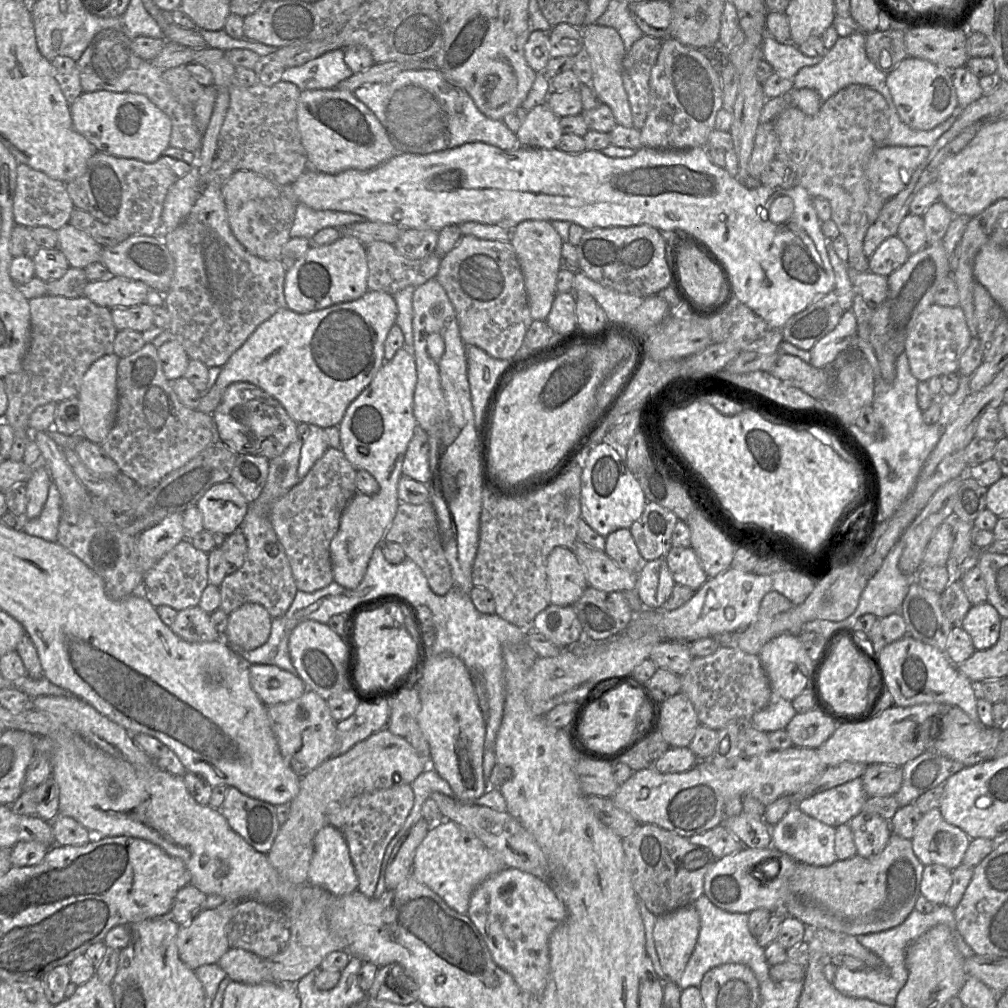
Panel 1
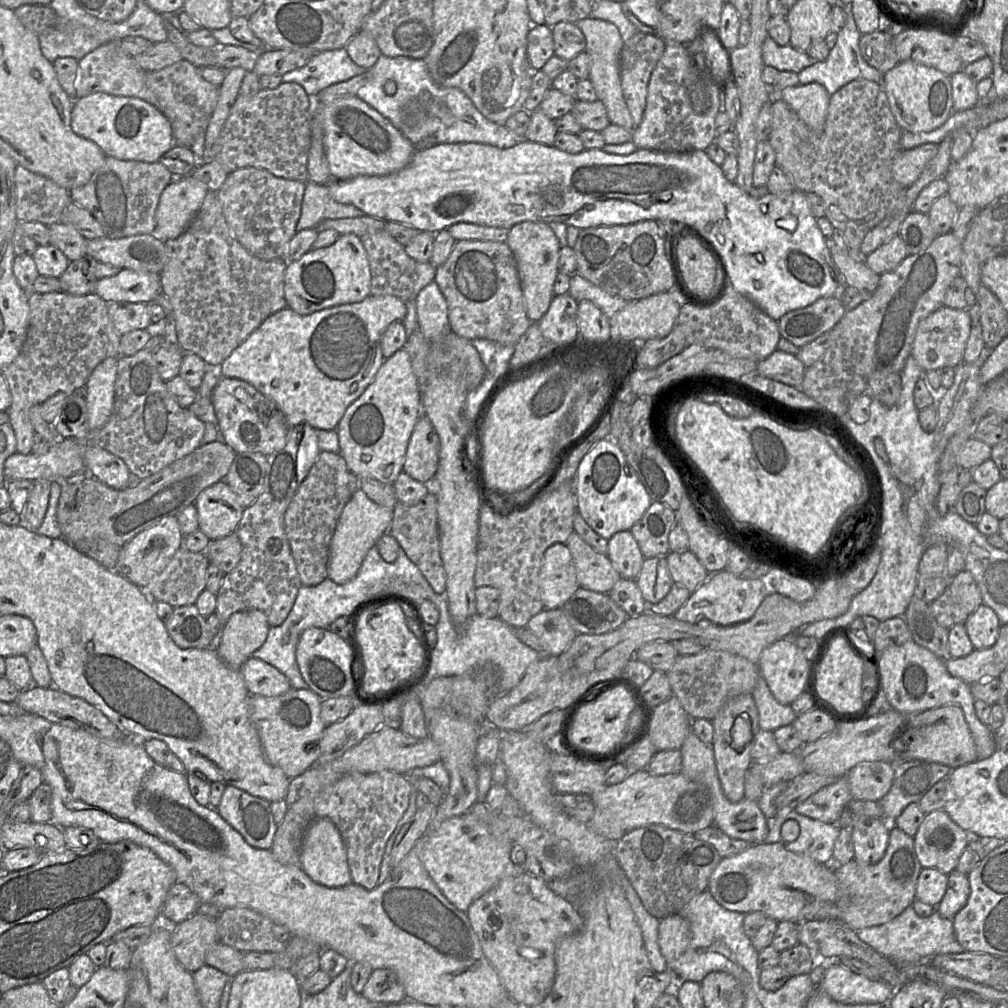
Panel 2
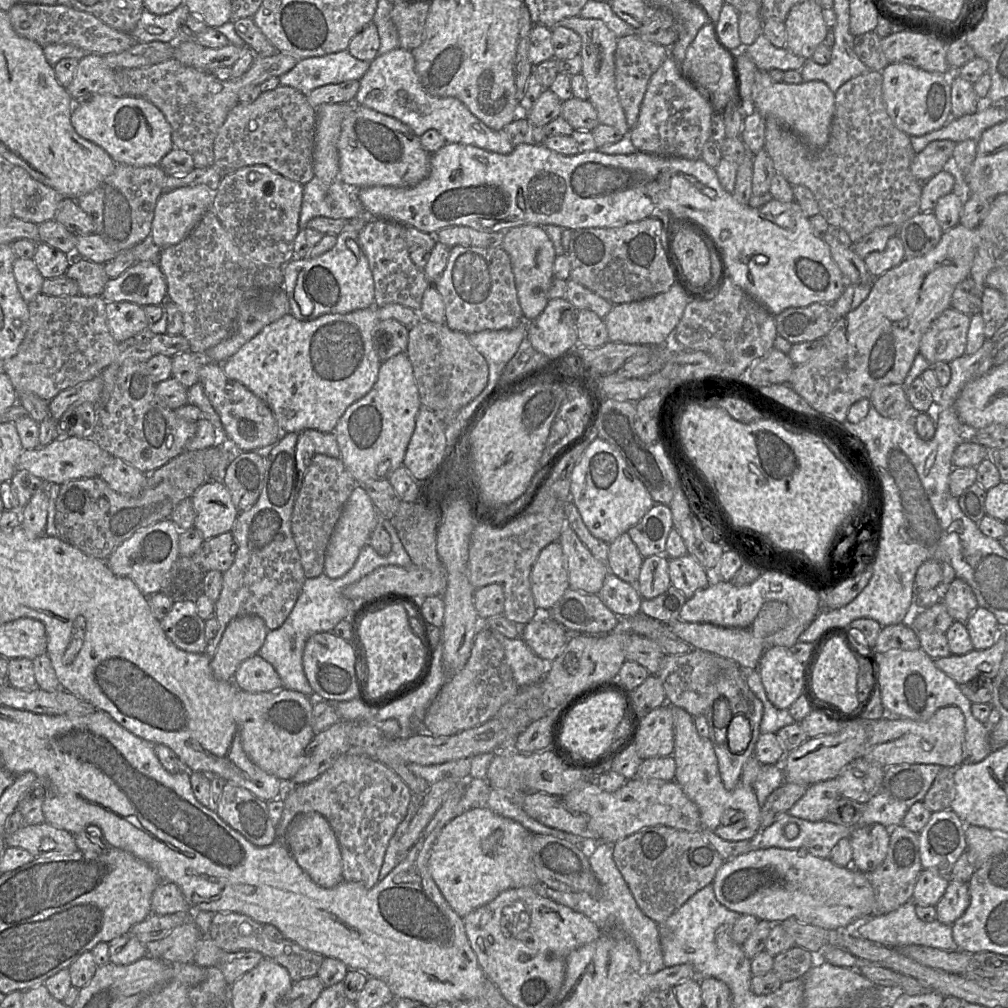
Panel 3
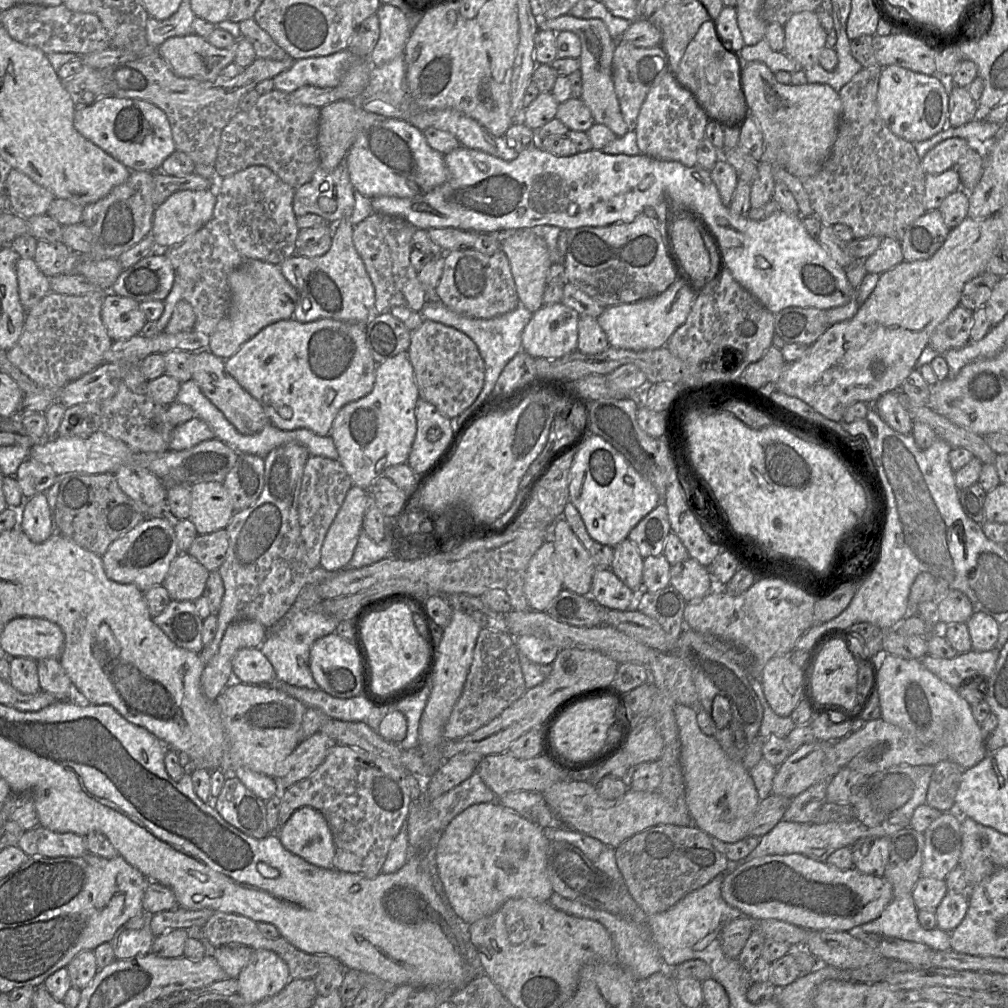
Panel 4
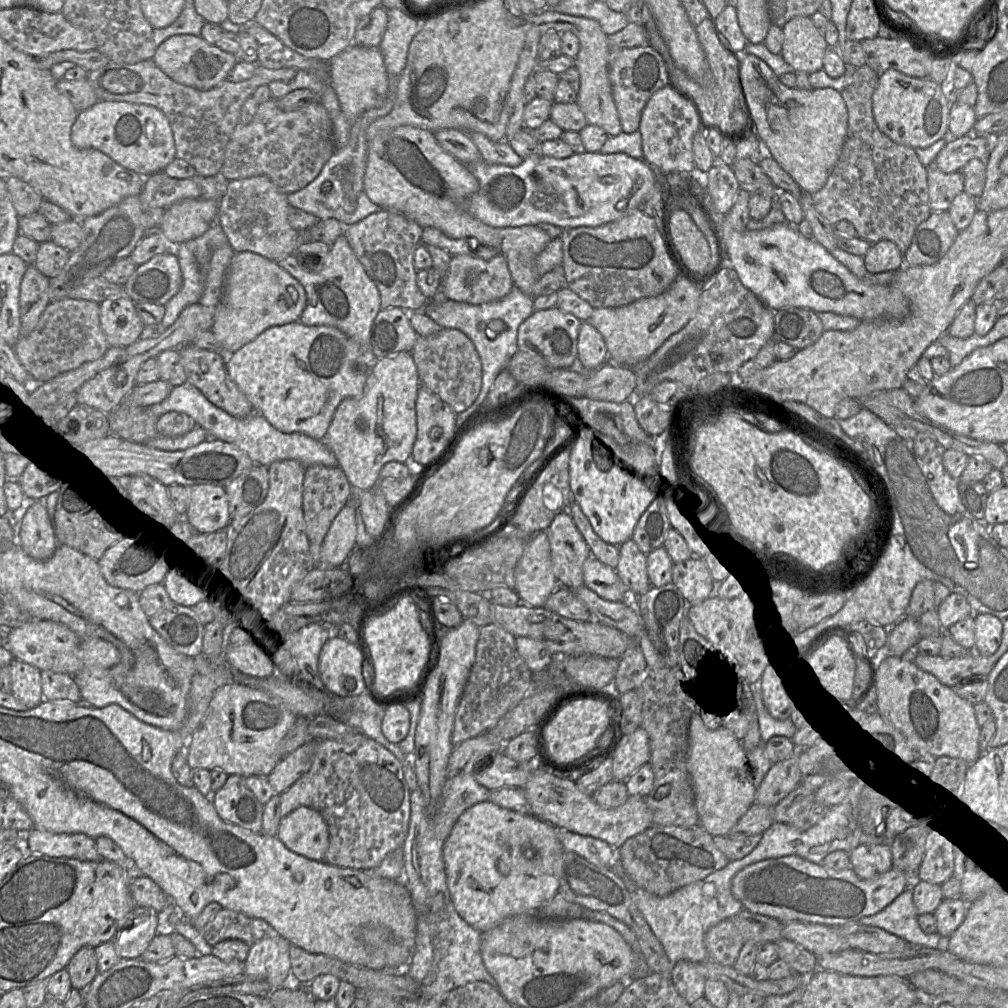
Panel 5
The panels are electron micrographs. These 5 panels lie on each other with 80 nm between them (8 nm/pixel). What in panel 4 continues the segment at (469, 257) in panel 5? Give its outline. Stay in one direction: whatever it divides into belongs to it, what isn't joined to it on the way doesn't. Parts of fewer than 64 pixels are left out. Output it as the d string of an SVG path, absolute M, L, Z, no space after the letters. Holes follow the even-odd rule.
M475 249L445 252L444 269L434 296L458 314L481 319L506 314L519 303L509 260L502 250L492 255Z

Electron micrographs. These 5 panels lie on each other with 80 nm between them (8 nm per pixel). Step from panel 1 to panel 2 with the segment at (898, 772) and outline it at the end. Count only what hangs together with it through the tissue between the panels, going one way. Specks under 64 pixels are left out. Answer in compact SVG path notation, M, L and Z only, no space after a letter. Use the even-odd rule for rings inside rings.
M883 761L861 762L846 774L854 800L880 801L890 790L894 765Z

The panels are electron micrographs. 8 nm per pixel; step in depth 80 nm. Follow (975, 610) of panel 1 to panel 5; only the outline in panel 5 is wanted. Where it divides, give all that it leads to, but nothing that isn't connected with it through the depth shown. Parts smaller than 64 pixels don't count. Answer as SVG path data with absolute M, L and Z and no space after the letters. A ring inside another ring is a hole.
M979 614L975 616L975 648L974 651L982 656L991 656L999 648L1002 641L1003 620L992 614Z

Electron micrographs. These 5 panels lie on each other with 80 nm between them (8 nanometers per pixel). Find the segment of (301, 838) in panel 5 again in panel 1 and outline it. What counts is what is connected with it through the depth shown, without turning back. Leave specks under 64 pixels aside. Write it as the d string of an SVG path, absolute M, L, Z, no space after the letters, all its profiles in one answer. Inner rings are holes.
M330 824L323 826L313 838L308 883L334 895L349 894L358 888L347 842L341 831Z

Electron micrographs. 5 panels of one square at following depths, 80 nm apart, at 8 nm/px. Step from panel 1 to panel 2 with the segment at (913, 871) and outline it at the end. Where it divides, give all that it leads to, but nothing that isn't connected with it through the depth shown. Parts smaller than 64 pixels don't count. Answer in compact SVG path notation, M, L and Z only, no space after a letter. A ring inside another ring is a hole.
M889 823L890 838L883 858L874 865L861 865L851 860L842 865L834 865L834 873L838 881L840 898L836 905L840 909L840 919L854 931L885 924L900 915L916 899L916 884L922 866L917 858L914 838Z

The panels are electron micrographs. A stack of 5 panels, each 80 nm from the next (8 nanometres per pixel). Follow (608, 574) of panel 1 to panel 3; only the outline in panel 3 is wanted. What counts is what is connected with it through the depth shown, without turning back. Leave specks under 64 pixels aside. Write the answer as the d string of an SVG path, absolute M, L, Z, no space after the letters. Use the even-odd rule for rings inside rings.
M568 520L558 541L565 555L570 587L584 593L597 595L603 586L606 575L609 573L607 564L592 555L590 550L572 530Z

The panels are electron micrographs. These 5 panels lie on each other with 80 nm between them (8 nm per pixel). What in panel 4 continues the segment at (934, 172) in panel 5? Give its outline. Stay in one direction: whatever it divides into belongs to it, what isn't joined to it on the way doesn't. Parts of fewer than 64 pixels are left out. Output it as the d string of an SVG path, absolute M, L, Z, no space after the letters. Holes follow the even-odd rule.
M955 168L937 175L926 175L924 208L926 211L938 210L943 200L959 189L961 181Z

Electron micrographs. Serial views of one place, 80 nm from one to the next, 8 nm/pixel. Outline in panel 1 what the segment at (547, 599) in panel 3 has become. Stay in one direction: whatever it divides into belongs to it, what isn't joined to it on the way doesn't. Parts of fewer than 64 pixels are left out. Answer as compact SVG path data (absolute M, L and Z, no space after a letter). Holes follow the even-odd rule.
M558 546L548 556L546 573L550 603L573 606L589 586L585 571L571 549Z

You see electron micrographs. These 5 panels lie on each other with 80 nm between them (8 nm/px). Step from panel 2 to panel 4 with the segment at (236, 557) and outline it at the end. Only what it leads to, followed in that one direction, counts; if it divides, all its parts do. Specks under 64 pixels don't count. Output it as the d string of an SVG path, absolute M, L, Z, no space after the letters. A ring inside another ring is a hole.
M225 529L211 534L197 535L186 554L195 558L209 572L217 571L223 564L228 549Z

